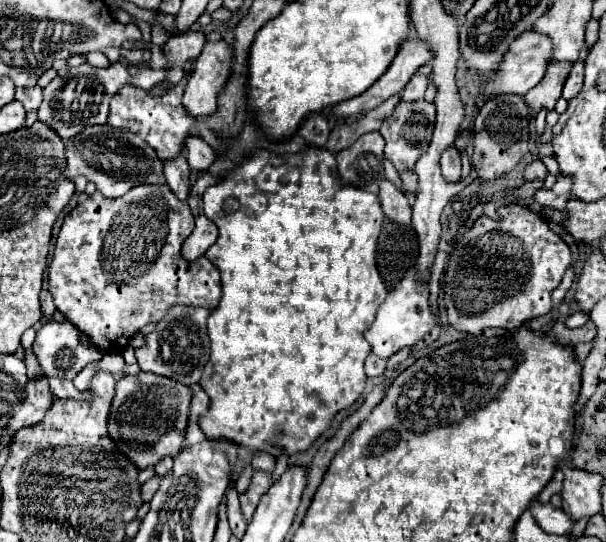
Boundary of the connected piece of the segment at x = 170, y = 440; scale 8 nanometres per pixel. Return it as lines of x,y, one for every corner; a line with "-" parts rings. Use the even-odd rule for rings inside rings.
139,373
127,375
117,381
115,401
111,407
111,425
109,433
115,437
115,443
135,465
141,469
149,465
157,465
165,455
175,457
185,441
189,409
191,409
193,391
169,377
155,373

